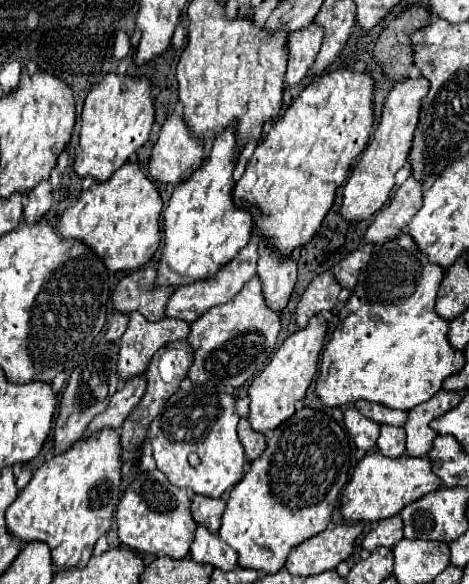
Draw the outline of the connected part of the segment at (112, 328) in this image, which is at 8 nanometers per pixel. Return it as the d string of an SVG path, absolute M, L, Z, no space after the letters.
M114 312L112 320L108 322L108 330L106 330L106 340L120 340L122 332L128 328L128 316L124 316L124 312Z

